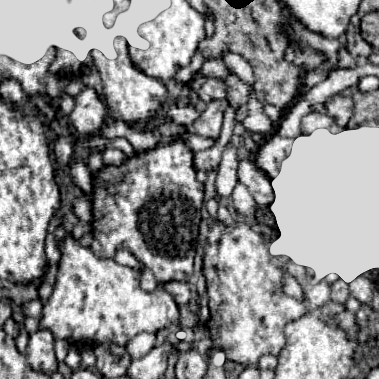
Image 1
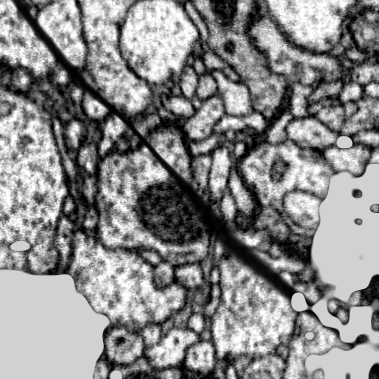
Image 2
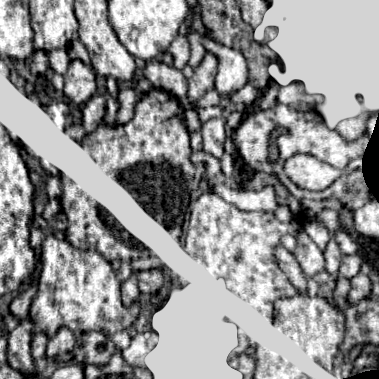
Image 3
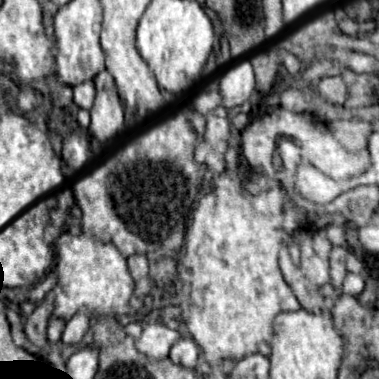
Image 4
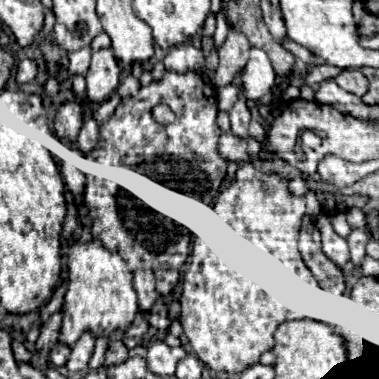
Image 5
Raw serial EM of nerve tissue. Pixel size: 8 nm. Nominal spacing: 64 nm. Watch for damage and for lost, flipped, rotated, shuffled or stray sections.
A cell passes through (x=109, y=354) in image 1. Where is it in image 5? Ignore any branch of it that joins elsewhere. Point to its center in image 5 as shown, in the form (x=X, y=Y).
(x=117, y=354)

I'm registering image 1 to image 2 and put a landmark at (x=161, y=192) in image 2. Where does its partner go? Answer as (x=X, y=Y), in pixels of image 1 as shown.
(x=153, y=200)

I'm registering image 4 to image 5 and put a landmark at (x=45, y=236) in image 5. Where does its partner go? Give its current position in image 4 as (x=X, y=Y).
(x=36, y=226)

